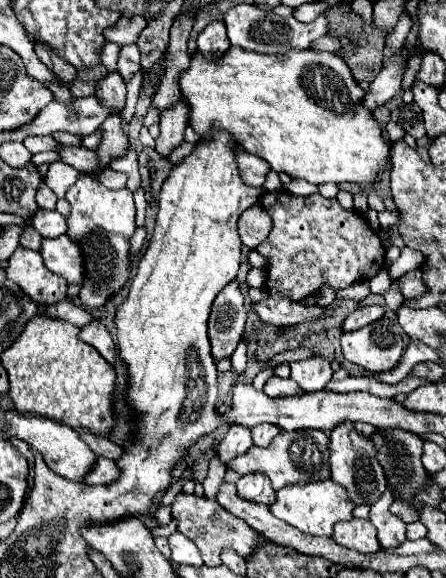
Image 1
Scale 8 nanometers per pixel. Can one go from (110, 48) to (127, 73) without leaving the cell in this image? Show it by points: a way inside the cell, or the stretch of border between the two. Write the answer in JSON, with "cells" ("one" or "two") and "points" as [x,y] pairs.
{"cells":"two","points":[[117,71],[117,63],[120,59],[122,45]]}

